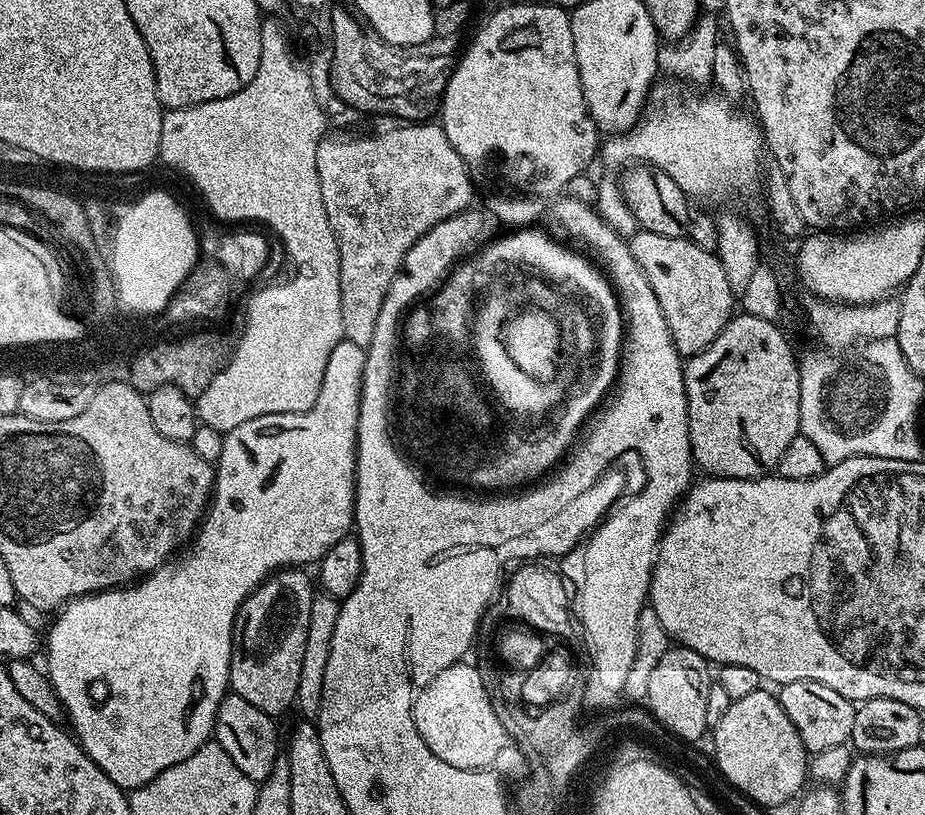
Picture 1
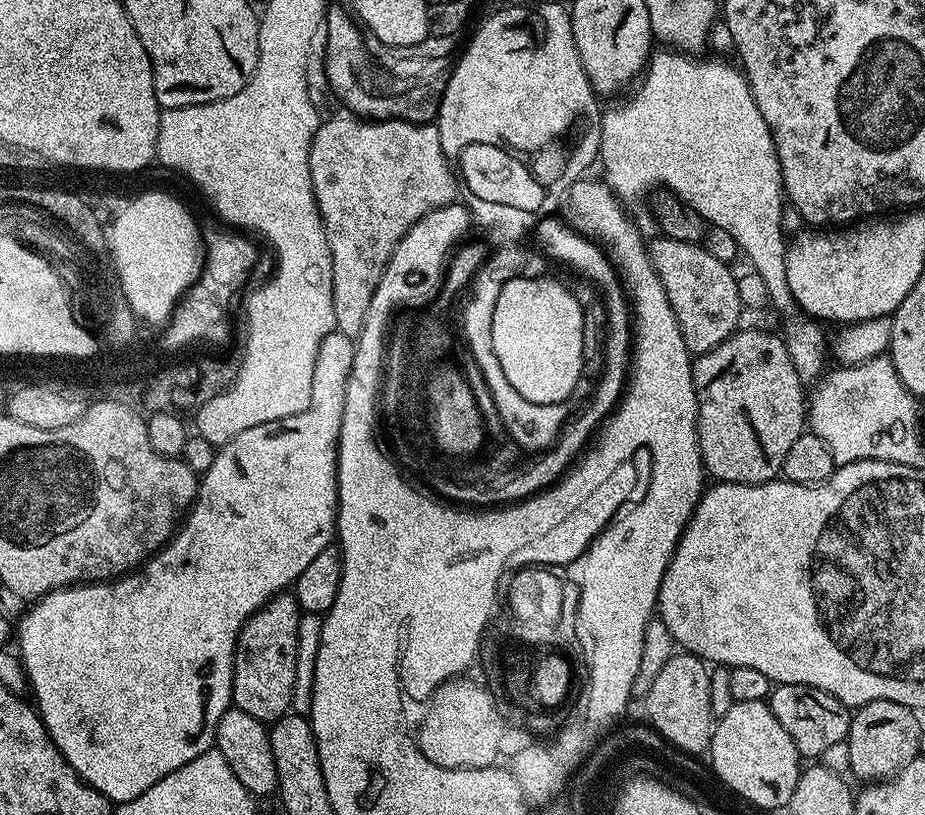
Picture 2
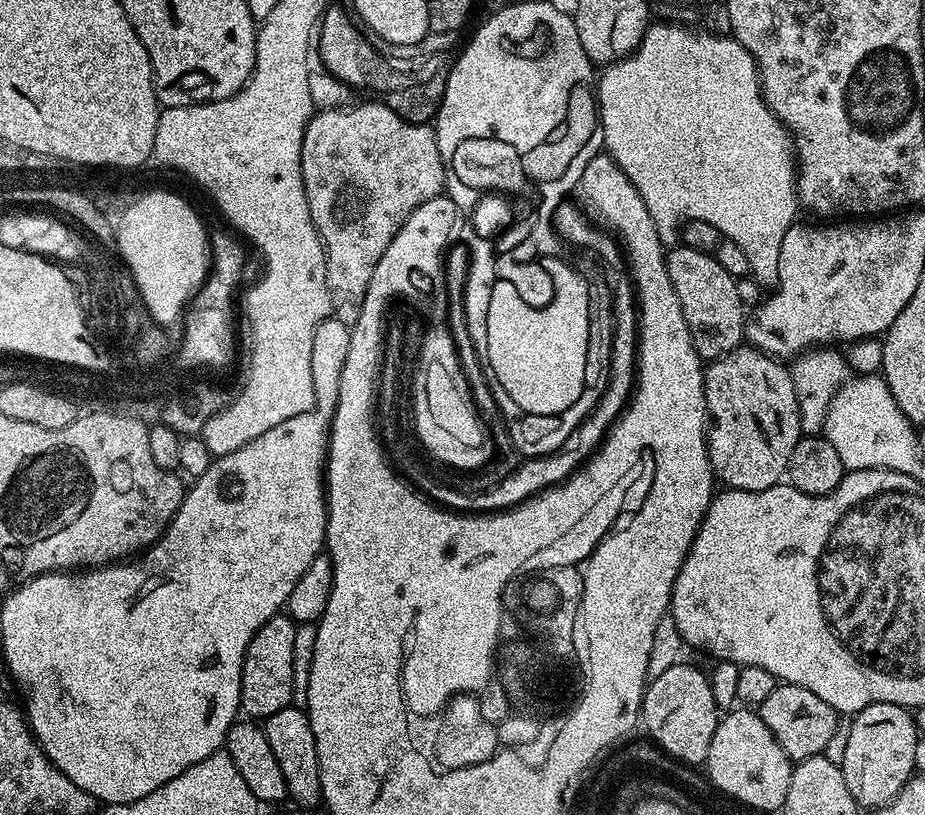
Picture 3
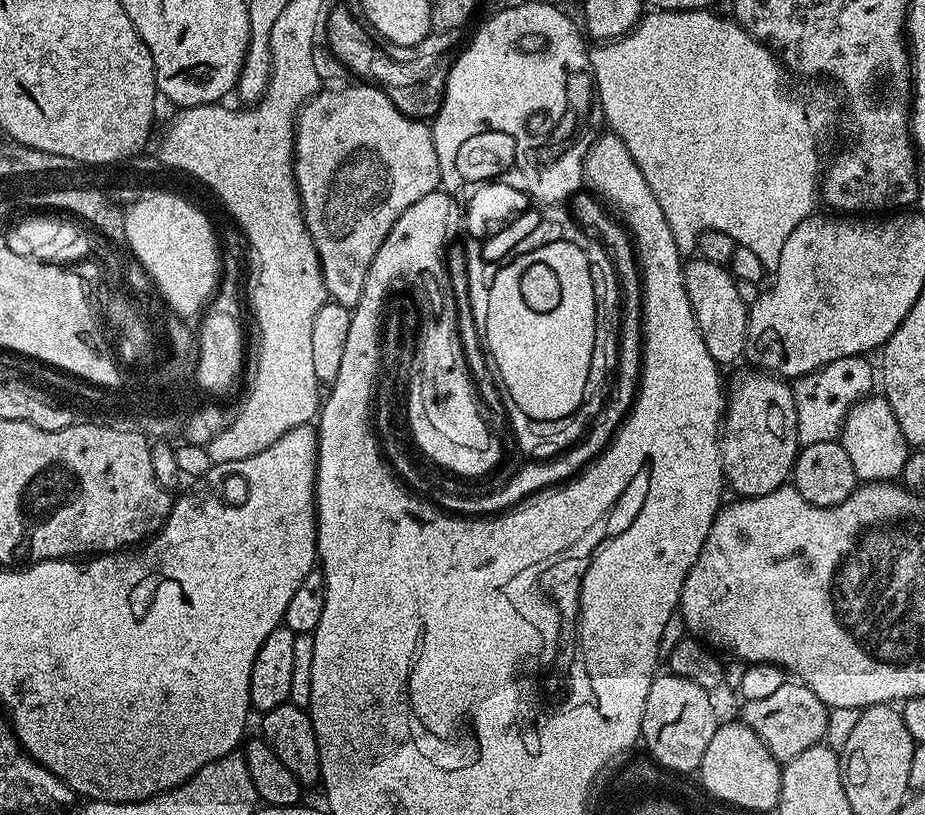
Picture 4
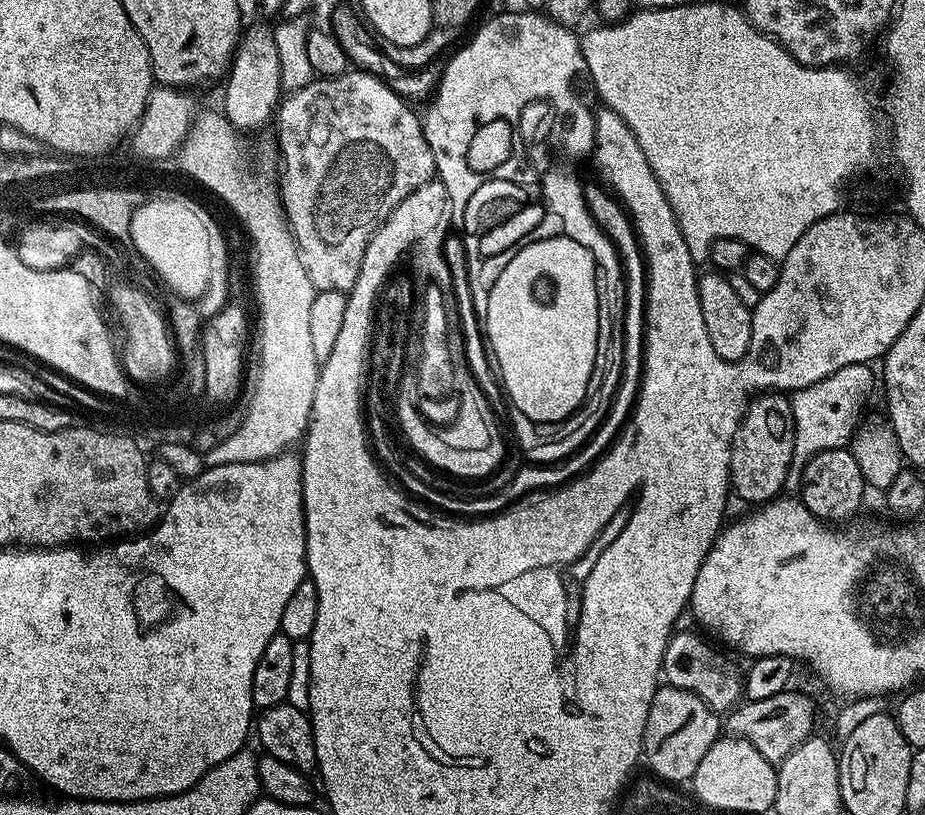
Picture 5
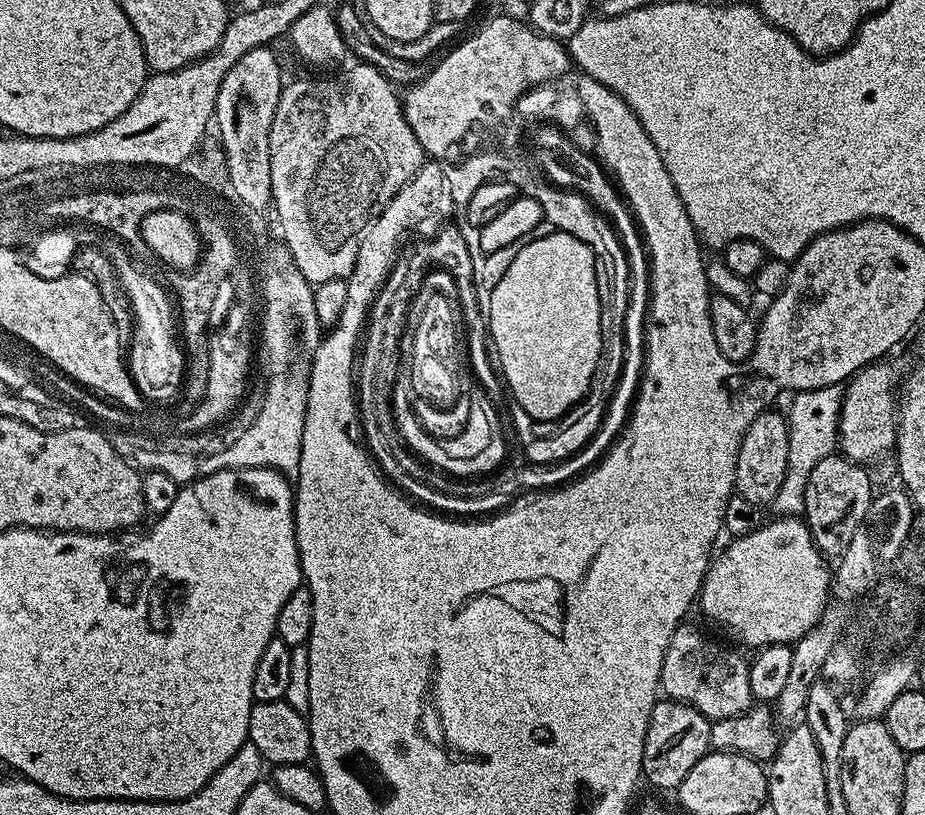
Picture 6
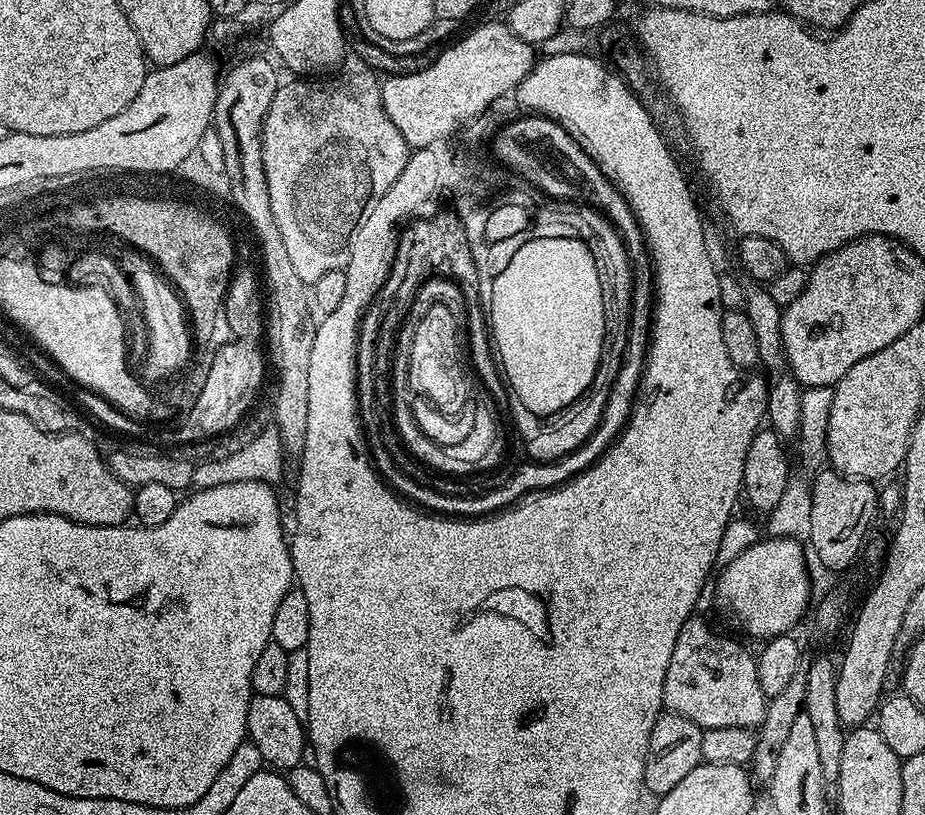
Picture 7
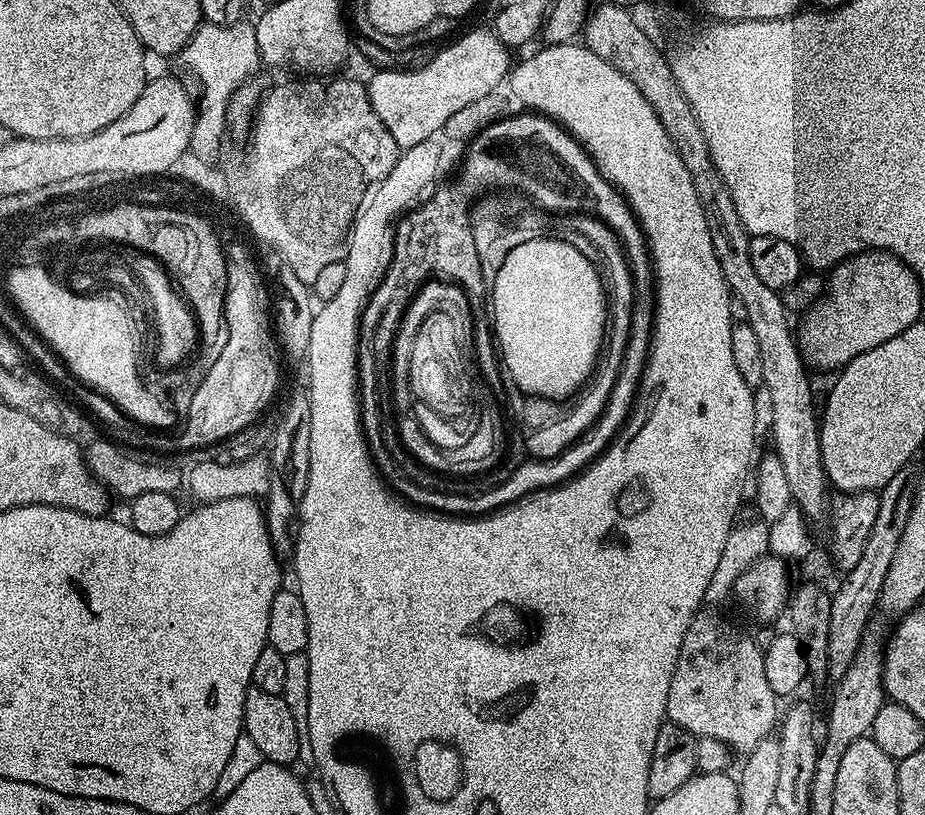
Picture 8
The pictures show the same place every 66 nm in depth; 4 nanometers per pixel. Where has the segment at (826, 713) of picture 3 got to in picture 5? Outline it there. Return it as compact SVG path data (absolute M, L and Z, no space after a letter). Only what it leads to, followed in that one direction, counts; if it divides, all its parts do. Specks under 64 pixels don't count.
M789 690L779 692L773 698L748 700L731 709L724 720L725 731L750 742L764 758L779 764L802 743L813 735L814 704L804 694Z

